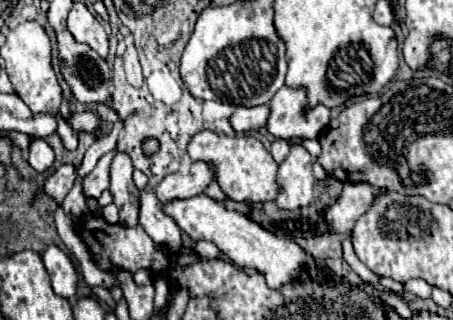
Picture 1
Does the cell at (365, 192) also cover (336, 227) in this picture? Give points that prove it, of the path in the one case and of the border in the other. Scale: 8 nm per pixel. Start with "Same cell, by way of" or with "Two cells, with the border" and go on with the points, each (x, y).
Same cell, by way of (353, 209)

